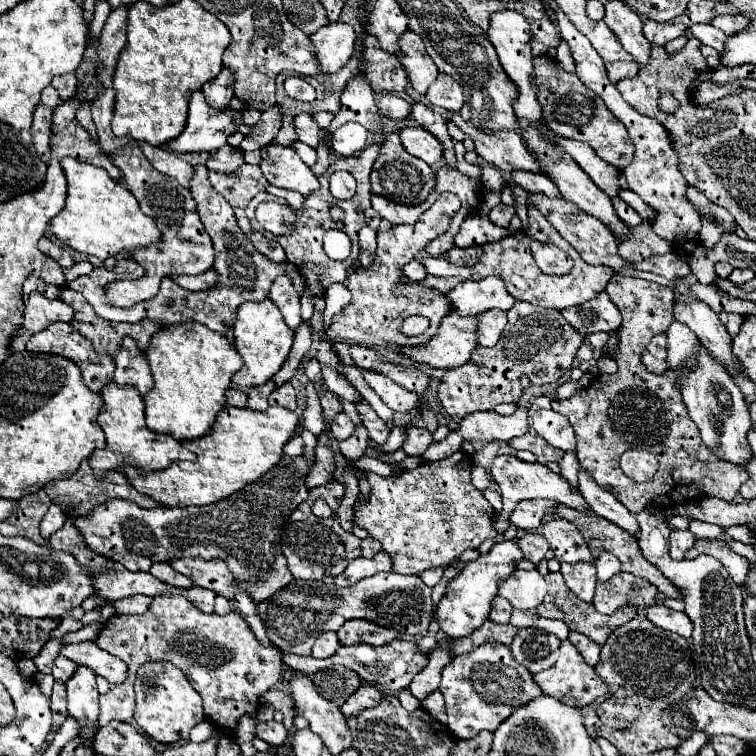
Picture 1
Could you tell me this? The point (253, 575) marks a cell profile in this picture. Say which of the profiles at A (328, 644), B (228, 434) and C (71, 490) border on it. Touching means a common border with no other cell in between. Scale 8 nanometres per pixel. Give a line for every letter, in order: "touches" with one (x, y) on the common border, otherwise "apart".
A: apart
B: touches (227, 496)
C: touches (119, 498)

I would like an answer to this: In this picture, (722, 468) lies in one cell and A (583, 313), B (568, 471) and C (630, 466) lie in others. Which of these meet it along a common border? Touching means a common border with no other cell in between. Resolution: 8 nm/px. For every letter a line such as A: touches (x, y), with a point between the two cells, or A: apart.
A: touches (616, 306)
B: touches (577, 459)
C: touches (629, 476)

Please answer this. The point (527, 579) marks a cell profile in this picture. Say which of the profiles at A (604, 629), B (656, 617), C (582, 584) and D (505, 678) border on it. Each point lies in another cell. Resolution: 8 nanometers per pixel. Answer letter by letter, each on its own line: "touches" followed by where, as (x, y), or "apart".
A: touches (546, 592)
B: apart
C: apart
D: apart

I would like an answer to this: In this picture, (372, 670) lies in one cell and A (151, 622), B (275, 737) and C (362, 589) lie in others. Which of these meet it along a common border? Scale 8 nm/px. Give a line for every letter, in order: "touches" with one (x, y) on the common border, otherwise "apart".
A: touches (280, 656)
B: apart
C: touches (293, 652)

